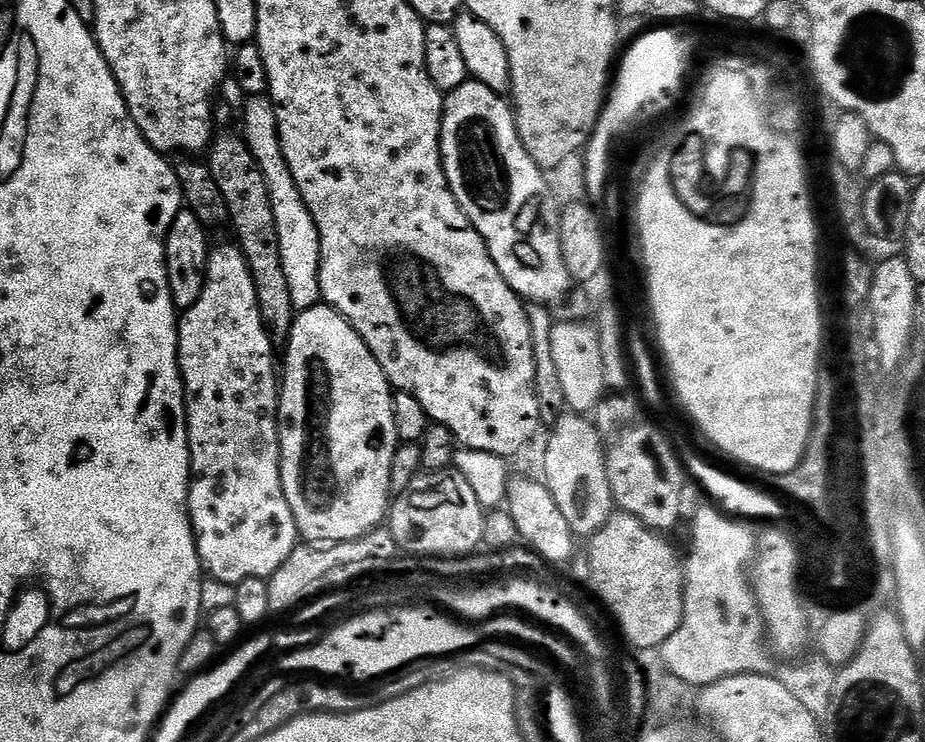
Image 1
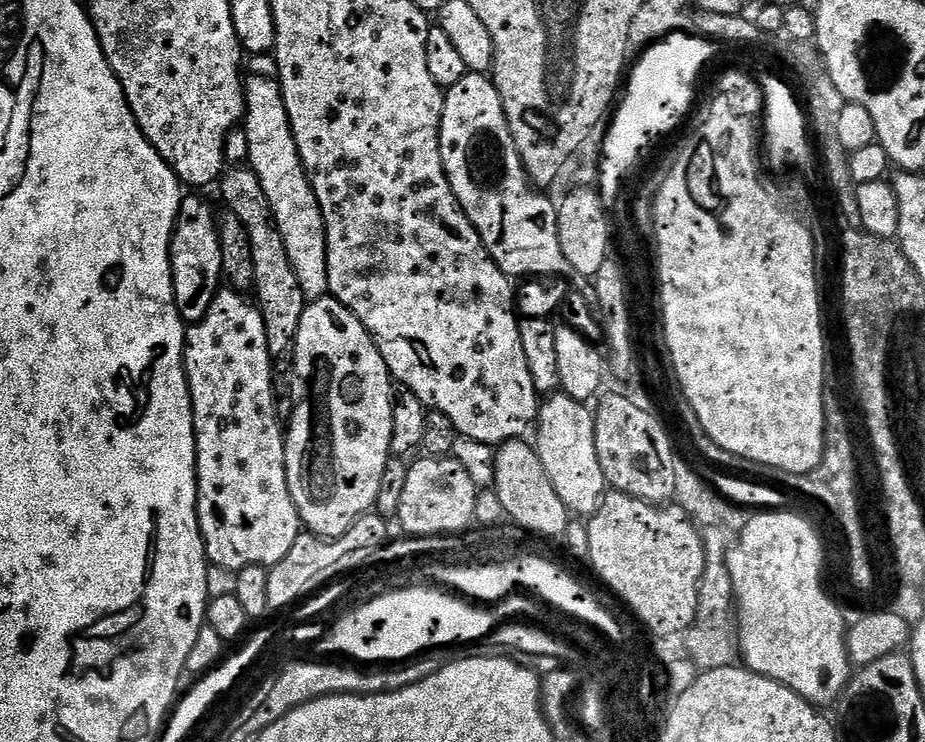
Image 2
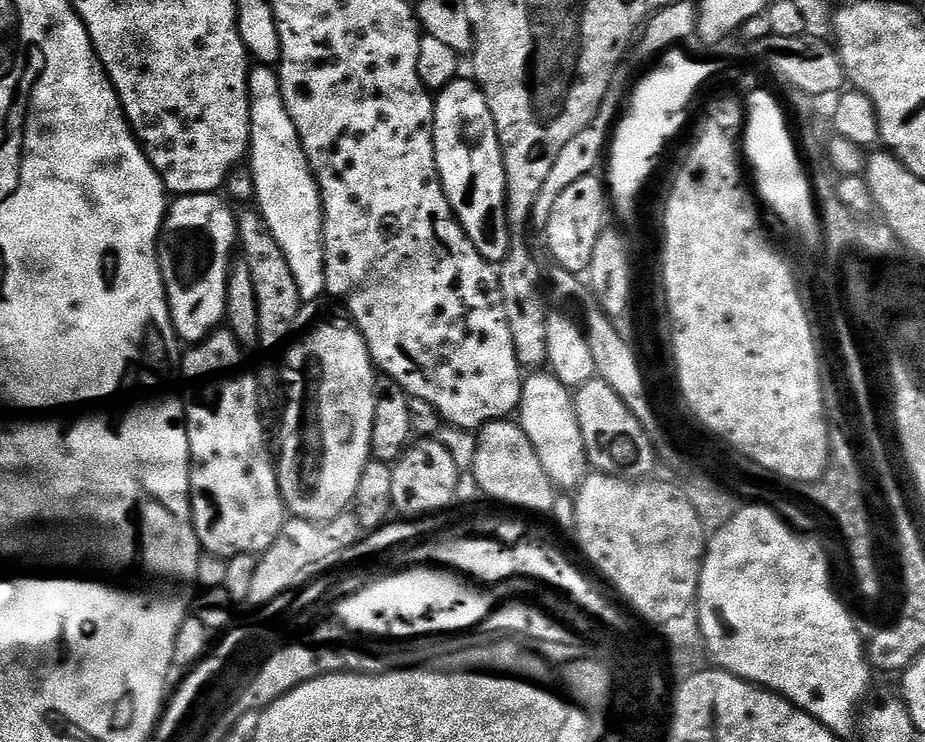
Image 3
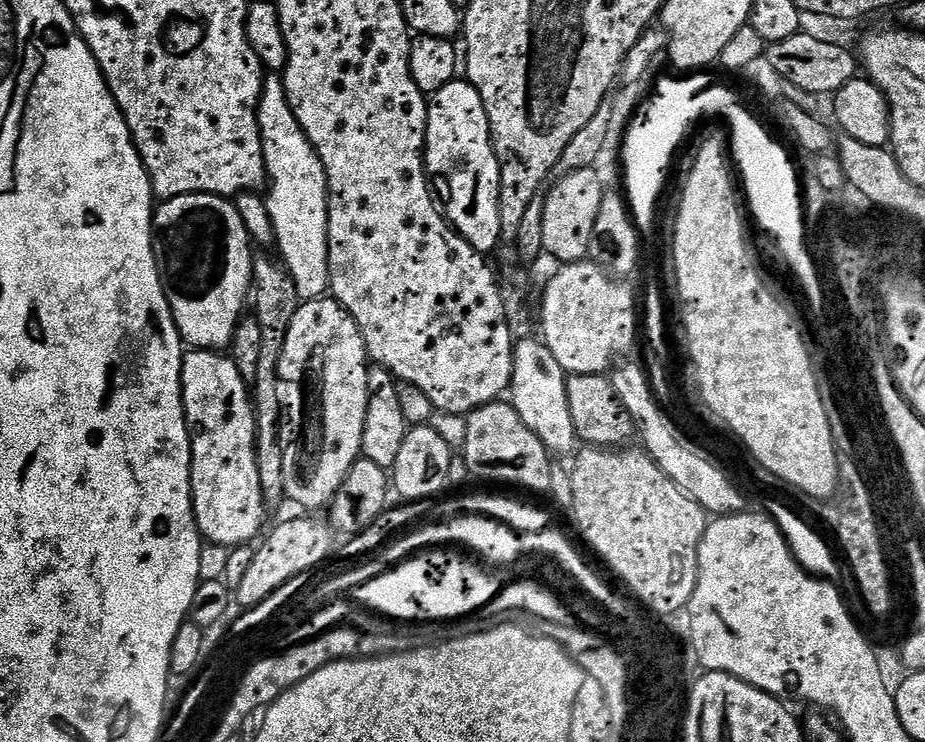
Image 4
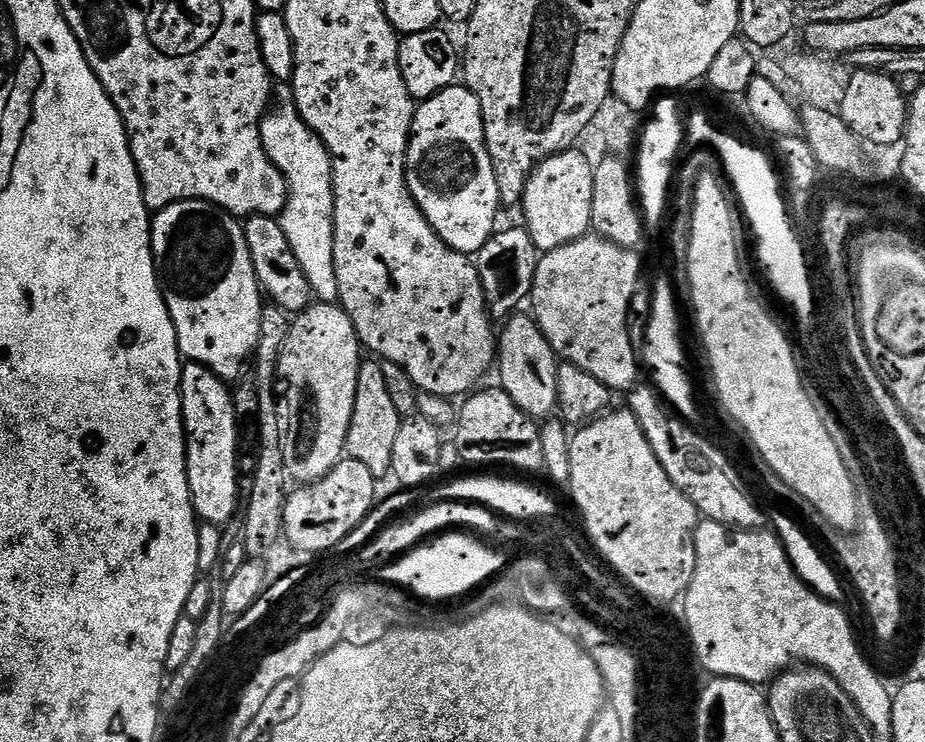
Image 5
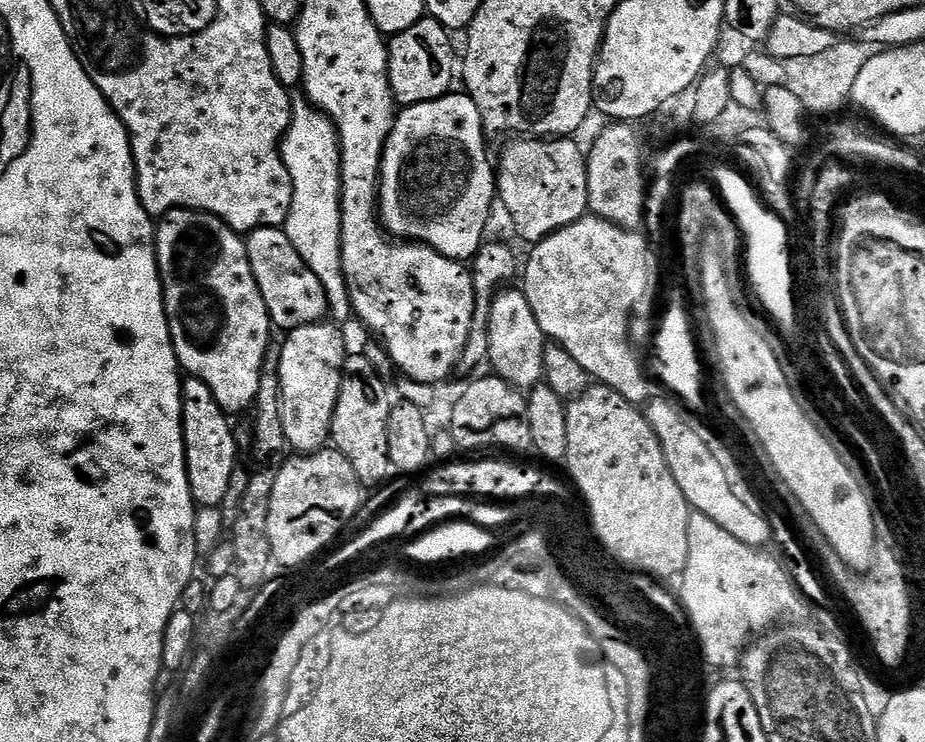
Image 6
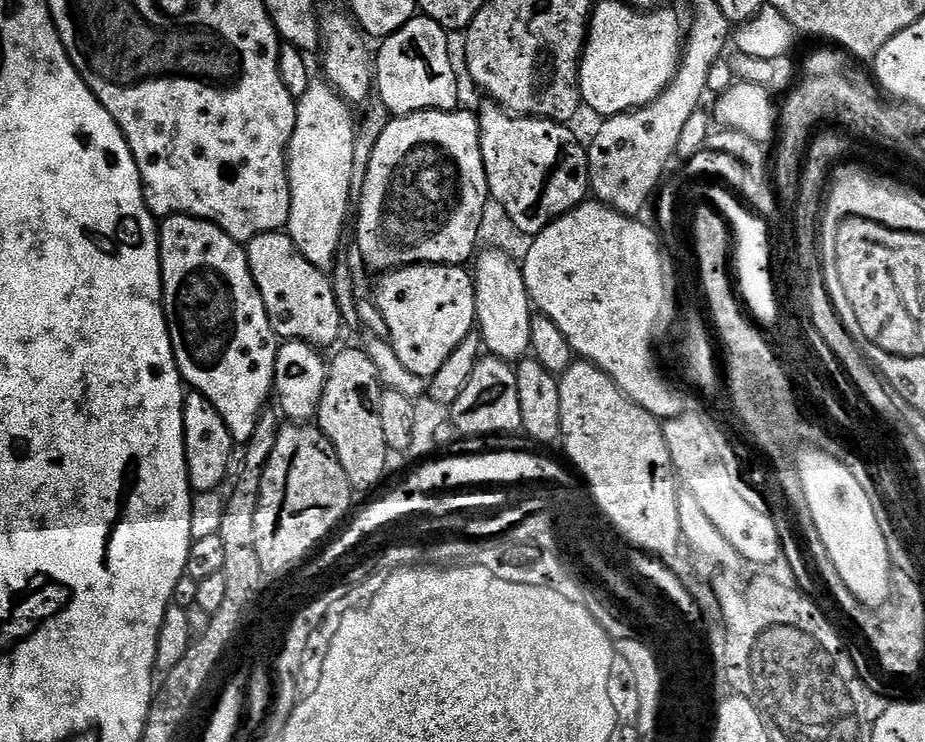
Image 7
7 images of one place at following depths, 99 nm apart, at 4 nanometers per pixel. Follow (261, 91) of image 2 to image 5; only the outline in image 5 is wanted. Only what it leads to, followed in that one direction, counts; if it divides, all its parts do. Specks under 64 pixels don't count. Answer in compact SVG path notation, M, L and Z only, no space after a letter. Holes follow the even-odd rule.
M280 82L275 85L278 103L264 113L264 121L260 123L260 137L264 152L278 166L278 170L288 183L288 201L278 219L282 230L286 230L286 238L290 241L290 250L294 250L294 258L298 258L298 266L302 266L302 274L306 274L306 282L310 282L312 295L317 301L335 304L339 301L338 274L334 274L334 190L332 189L332 159L320 136L300 117L292 98L292 85Z

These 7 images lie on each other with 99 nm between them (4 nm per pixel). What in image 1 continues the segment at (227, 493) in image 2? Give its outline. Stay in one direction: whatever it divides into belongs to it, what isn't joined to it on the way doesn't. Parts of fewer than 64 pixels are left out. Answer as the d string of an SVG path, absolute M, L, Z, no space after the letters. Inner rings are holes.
M235 243L220 244L211 249L208 254L208 269L204 271L202 294L194 306L183 309L178 320L180 337L180 376L184 379L184 402L188 410L188 449L192 455L192 479L188 486L188 513L192 516L192 531L196 534L196 549L200 555L201 569L211 579L227 584L241 584L246 578L262 578L267 580L290 558L290 554L298 547L298 533L290 502L283 490L283 480L280 477L280 446L279 430L277 428L278 399L278 356L272 353L273 337L269 336L268 328L262 322L262 314L258 310L258 294L254 290L254 278L248 269L246 258Z

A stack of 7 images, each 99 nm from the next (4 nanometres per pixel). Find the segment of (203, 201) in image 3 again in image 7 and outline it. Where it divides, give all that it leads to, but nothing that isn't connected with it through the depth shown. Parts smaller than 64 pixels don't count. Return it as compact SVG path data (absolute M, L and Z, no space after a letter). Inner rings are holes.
M169 216L159 225L158 231L160 234L160 281L164 284L164 317L168 319L168 333L172 339L172 349L180 371L180 378L191 391L201 392L212 403L214 410L218 410L218 414L222 414L222 422L226 422L226 430L230 430L233 441L240 446L247 445L248 441L252 439L261 416L269 407L268 399L271 401L274 396L278 337L270 326L270 318L266 314L262 294L252 277L245 245L241 241L227 236L217 224L212 224L208 220L200 220L196 216Z

